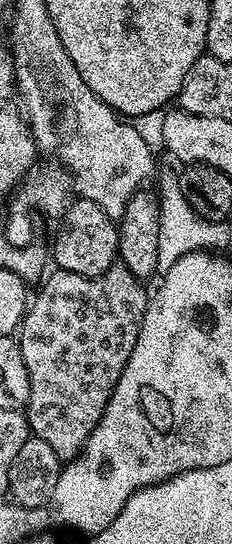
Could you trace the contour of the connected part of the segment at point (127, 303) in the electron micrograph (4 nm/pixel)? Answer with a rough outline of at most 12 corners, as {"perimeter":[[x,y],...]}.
{"perimeter":[[121,264],[55,269],[16,341],[31,435],[73,460],[144,320]]}

